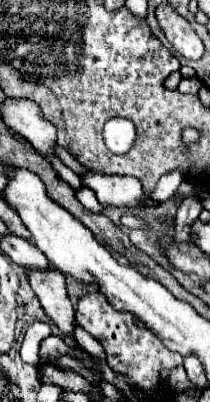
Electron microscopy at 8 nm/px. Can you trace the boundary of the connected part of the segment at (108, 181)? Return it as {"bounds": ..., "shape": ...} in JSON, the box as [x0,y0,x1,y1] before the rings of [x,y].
{"bounds":[82,171,146,209],"shape":[[[90,171],[82,177],[82,183],[96,193],[100,203],[118,209],[138,209],[140,201],[146,197],[140,181],[130,175],[102,175]]]}

